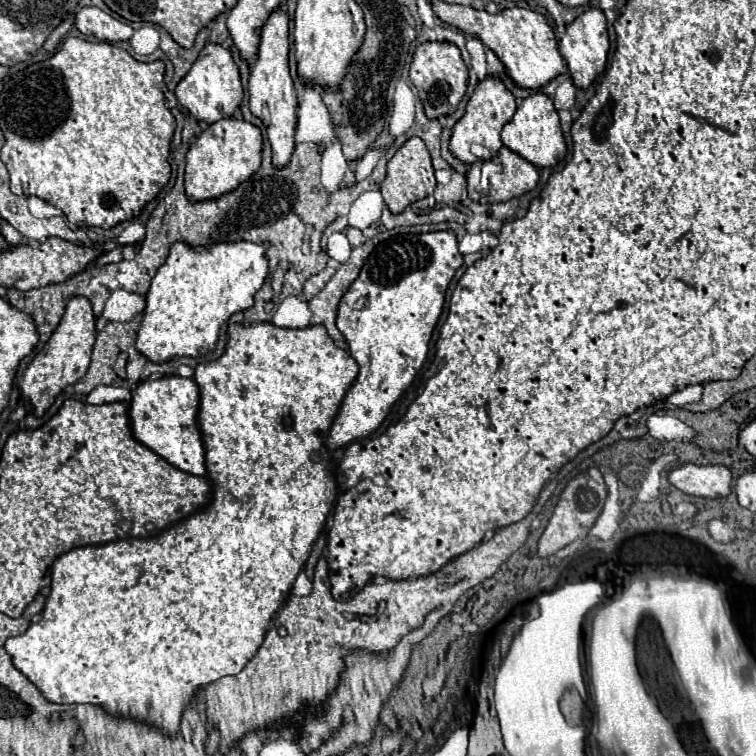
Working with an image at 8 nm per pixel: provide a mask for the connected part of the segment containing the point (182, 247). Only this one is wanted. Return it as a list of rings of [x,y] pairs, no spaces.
[[[182,240],[172,244],[170,256],[160,266],[160,270],[152,278],[152,284],[146,292],[146,308],[138,328],[136,348],[152,362],[166,362],[176,356],[200,358],[208,354],[210,350],[214,350],[222,322],[226,322],[236,312],[244,312],[252,308],[254,294],[266,282],[270,272],[266,250],[268,250],[268,244],[264,242],[256,244],[248,240],[238,240],[238,242],[222,240],[218,244],[196,246],[196,248],[192,248],[188,242],[182,242]]]

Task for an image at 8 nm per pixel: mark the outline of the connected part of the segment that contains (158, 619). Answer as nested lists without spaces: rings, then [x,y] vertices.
[[[252,324],[228,326],[228,344],[224,354],[206,364],[198,364],[194,372],[194,380],[200,388],[200,412],[198,424],[202,430],[204,450],[206,450],[206,478],[212,484],[212,494],[206,506],[198,512],[190,514],[188,518],[164,528],[156,536],[150,538],[126,538],[96,546],[80,546],[64,552],[52,564],[52,592],[46,598],[46,606],[42,612],[42,620],[32,624],[24,634],[6,640],[6,650],[14,660],[14,666],[28,676],[32,684],[46,696],[46,700],[56,704],[74,704],[74,702],[88,702],[102,706],[108,714],[140,720],[156,730],[174,736],[180,726],[180,718],[188,702],[194,698],[198,688],[204,688],[216,682],[222,676],[238,674],[252,656],[256,656],[260,644],[264,642],[264,632],[268,630],[274,614],[284,604],[298,572],[304,568],[312,544],[318,538],[318,530],[322,530],[326,516],[334,504],[338,482],[332,472],[332,454],[326,448],[326,440],[330,434],[330,426],[338,414],[342,398],[346,390],[352,386],[358,374],[356,360],[342,348],[338,348],[324,326],[308,326],[302,330],[278,328],[274,324]]]

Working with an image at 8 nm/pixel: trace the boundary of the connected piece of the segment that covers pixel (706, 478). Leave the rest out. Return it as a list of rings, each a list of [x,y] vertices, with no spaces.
[[[682,464],[670,470],[668,480],[684,494],[702,496],[702,498],[718,498],[718,496],[730,494],[732,472],[722,464],[710,464],[710,466]]]

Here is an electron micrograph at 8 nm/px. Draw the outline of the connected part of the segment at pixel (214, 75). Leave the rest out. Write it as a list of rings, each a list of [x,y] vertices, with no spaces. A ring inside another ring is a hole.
[[[208,42],[204,50],[200,52],[198,60],[190,68],[190,72],[182,78],[182,82],[176,86],[176,98],[178,102],[190,110],[200,122],[216,122],[224,116],[232,116],[238,104],[242,102],[242,84],[240,84],[240,72],[234,62],[234,54],[230,48],[224,48],[222,44]]]

